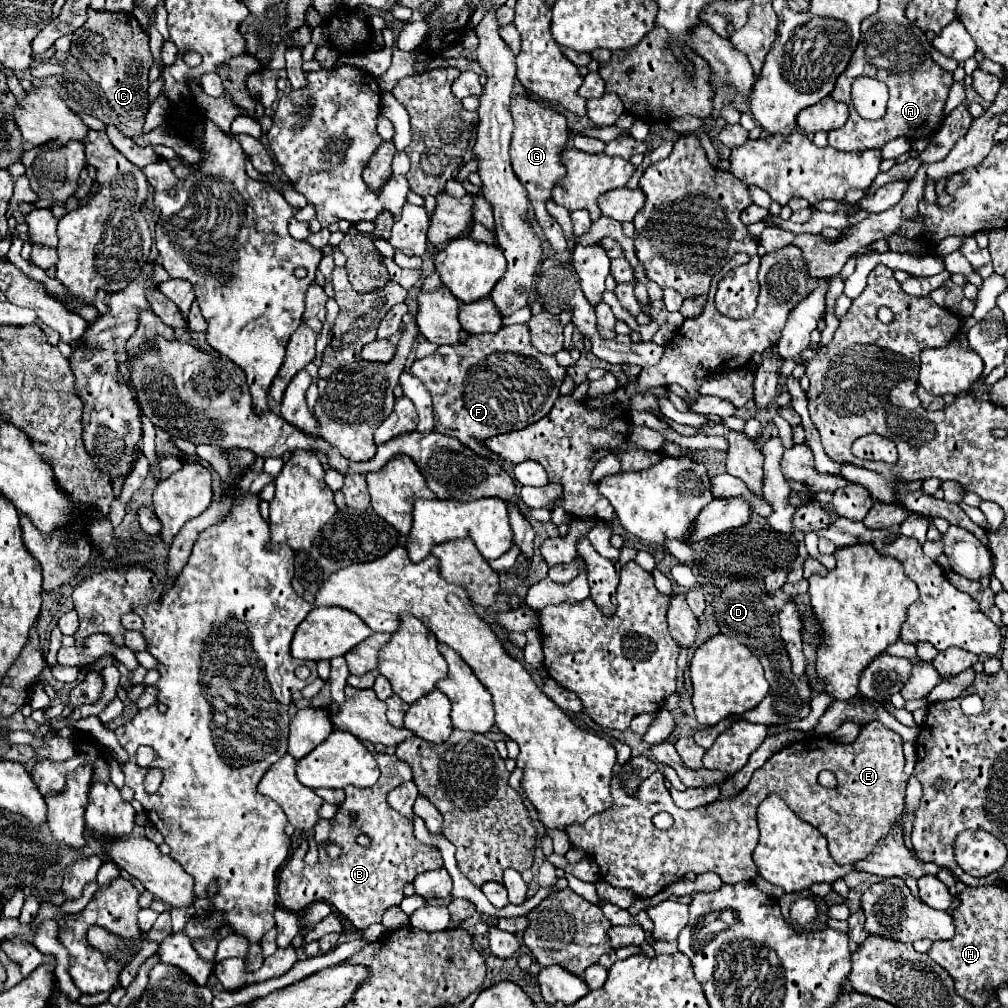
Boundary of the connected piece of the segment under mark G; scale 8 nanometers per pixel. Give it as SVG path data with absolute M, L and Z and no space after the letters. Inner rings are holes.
M514 96L510 100L510 114L514 120L514 134L510 140L510 164L514 168L514 174L518 176L518 180L522 182L522 186L528 192L528 198L532 202L534 208L534 216L538 220L538 224L544 228L544 234L548 238L548 242L552 244L552 248L556 252L564 252L566 250L566 238L562 234L560 224L546 212L546 200L550 198L550 190L554 188L554 184L558 180L562 180L564 176L564 168L560 162L560 154L562 148L566 148L568 144L568 126L566 126L566 118L552 110L550 106L530 100L526 96Z

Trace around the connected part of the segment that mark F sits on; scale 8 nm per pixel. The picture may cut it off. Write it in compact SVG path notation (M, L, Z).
M514 324L496 334L468 336L466 342L438 346L434 354L416 360L410 374L422 380L432 396L434 430L458 438L482 456L492 456L480 442L542 420L560 396L566 370L554 356L542 354L532 346L526 324Z

